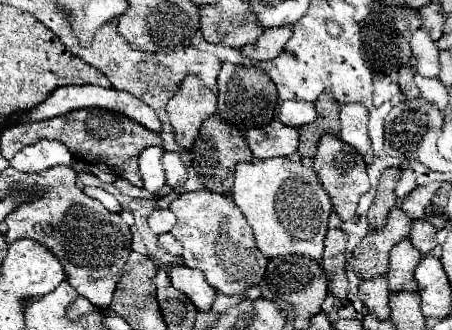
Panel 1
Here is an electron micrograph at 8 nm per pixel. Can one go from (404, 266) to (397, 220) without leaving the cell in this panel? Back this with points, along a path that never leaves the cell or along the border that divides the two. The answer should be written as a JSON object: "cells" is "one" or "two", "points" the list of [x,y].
{"cells":"two","points":[[385,276],[388,273],[390,252],[392,251],[392,248],[396,244],[398,244],[398,242],[404,240],[404,238],[409,237]]}

